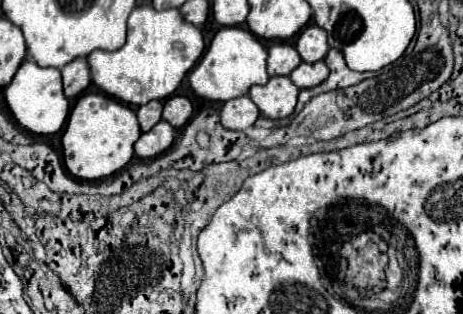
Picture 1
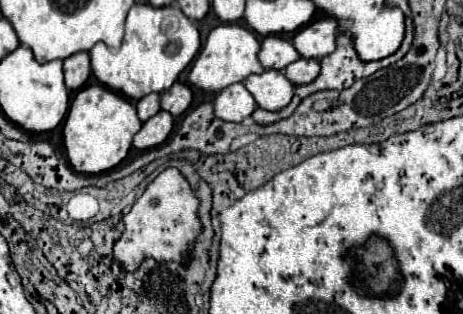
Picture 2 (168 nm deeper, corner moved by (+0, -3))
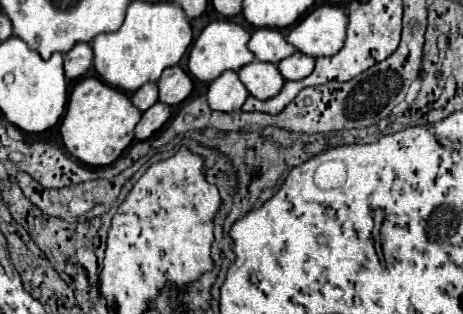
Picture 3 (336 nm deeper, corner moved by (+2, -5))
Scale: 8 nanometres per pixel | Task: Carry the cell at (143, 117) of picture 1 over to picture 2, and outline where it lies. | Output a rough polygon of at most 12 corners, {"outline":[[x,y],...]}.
{"outline":[[147,94],[137,102],[141,122],[161,110],[159,94]]}

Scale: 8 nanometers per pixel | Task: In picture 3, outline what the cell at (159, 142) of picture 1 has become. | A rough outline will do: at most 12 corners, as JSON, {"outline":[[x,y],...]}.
{"outline":[[153,104],[135,128],[137,140],[151,138],[165,126],[171,108]]}

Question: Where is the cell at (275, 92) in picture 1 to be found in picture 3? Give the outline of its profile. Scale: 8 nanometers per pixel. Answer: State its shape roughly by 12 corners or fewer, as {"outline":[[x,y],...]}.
{"outline":[[255,60],[237,74],[259,100],[277,96],[285,84],[279,68]]}

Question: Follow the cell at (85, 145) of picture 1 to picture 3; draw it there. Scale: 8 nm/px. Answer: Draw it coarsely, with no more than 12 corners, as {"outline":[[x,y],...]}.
{"outline":[[83,78],[61,138],[91,168],[133,144],[141,112],[123,90]]}

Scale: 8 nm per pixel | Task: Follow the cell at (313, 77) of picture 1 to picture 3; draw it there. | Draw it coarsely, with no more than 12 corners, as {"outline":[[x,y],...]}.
{"outline":[[295,52],[277,68],[285,80],[303,80],[315,58]]}

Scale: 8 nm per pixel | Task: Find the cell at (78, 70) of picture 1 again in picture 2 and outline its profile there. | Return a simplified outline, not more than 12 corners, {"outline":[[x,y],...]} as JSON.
{"outline":[[73,54],[65,60],[65,84],[79,90],[89,74],[89,54]]}

